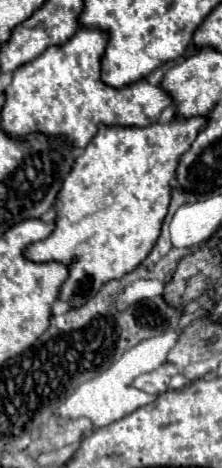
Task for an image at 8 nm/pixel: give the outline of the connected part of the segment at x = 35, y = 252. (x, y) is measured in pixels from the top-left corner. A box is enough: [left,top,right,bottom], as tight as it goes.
[24,117,206,309]

